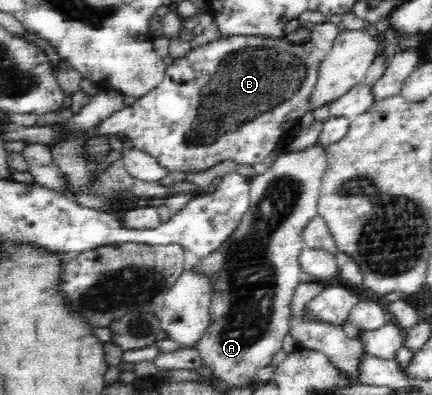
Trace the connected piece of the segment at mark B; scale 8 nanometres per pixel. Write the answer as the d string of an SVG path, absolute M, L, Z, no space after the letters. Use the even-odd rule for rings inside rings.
M328 19L315 26L310 30L309 40L305 44L295 44L294 41L289 41L285 37L271 37L271 36L221 36L217 40L213 40L202 46L190 49L183 57L175 58L165 70L163 80L149 93L137 99L134 104L127 105L109 116L103 123L97 124L95 129L90 129L84 134L93 138L95 136L121 136L129 139L133 143L133 147L141 152L145 152L157 159L157 163L161 167L167 169L167 173L181 172L198 173L206 171L209 168L223 162L224 160L233 160L237 165L257 165L263 163L265 158L274 151L277 144L287 134L293 134L298 127L300 119L308 112L309 96L311 96L312 89L315 88L316 80L318 79L318 72L320 64L331 50L335 37L338 35L337 25Z

